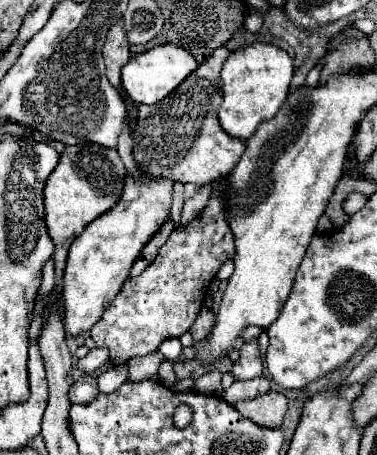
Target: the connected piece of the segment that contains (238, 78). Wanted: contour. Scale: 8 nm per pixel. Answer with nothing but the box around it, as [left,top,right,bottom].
[219,43,293,139]

